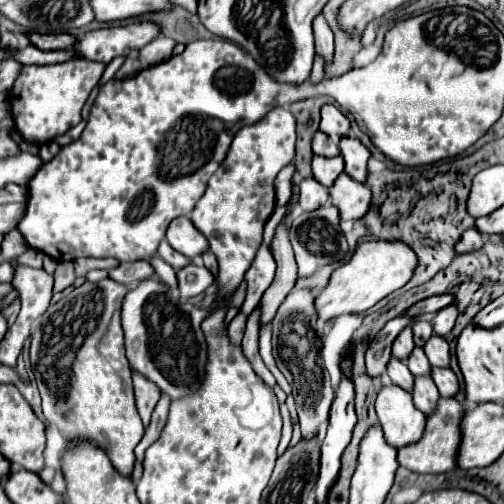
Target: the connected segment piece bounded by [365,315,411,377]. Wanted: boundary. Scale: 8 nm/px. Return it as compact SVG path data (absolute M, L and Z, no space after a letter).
M395 317L391 321L385 323L385 327L377 333L377 337L371 341L367 353L365 353L365 367L367 373L373 377L379 377L381 373L385 373L385 365L391 359L391 345L395 341L395 337L407 327L411 325L409 317Z

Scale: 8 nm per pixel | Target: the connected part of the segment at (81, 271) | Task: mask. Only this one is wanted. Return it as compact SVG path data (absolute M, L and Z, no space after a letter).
M77 259L75 273L77 273L77 277L83 277L91 269L113 269L117 265L119 265L119 261L115 261L115 259Z

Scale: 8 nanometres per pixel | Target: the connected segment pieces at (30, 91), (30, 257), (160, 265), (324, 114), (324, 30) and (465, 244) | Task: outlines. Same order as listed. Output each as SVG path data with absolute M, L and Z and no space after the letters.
M71 59L55 65L25 65L9 95L15 127L23 139L33 145L43 145L75 127L81 121L83 103L101 79L103 71L103 63L85 59Z
M25 251L23 255L15 257L13 261L21 261L21 263L31 265L31 267L41 267L43 265L43 255L39 251Z
M153 257L151 259L151 265L155 267L155 273L171 287L171 289L177 289L177 279L175 279L175 271L163 261L163 259L159 259L159 257Z
M333 105L321 107L321 131L339 139L343 135L349 135L349 119Z
M321 13L315 17L313 35L315 35L315 51L325 57L325 63L331 63L331 59L333 59L333 31Z
M471 227L471 229L467 229L467 231L463 233L463 237L461 237L461 241L457 243L455 251L457 251L457 253L469 253L469 251L475 251L475 249L483 247L483 243L485 243L483 233L481 233L477 227Z

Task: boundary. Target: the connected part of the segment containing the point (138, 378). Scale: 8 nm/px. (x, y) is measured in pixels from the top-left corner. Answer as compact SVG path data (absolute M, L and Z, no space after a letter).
M133 373L133 387L135 387L135 405L139 411L139 417L147 427L151 421L151 413L159 401L159 391L151 381L143 379L143 375L139 373Z

